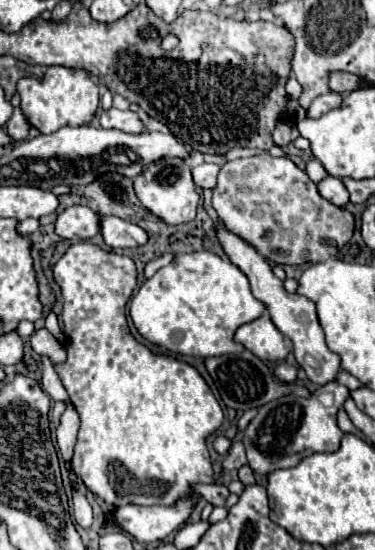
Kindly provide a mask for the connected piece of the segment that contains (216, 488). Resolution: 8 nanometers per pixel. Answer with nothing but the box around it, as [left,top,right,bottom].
[194,484,230,506]

